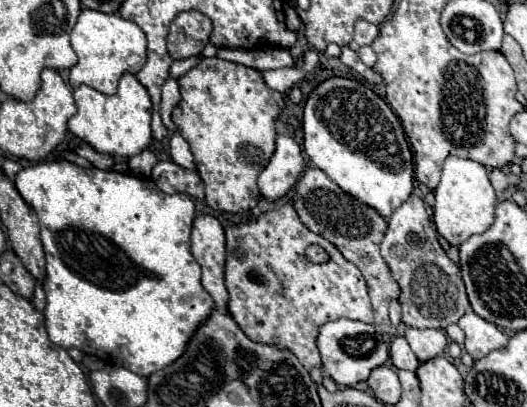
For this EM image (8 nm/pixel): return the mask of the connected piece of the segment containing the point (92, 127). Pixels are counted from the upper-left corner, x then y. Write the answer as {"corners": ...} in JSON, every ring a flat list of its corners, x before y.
{"corners":[[125,73,119,79,115,95,103,95,93,87,81,85,73,89,73,97,77,103,77,115,69,119,69,131,77,139,89,143,95,151,127,159,151,145,151,99,135,75]]}

